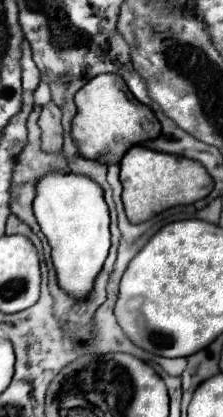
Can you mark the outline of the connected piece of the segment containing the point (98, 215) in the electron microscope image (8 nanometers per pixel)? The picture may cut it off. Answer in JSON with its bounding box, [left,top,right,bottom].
[33,172,111,300]

